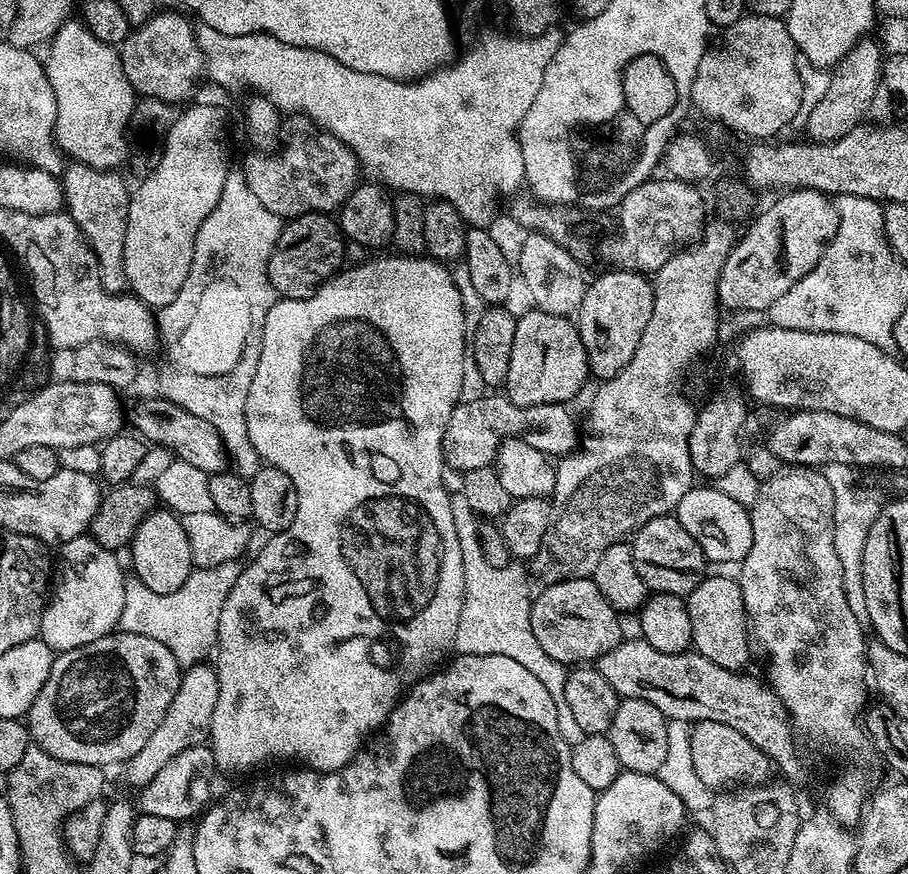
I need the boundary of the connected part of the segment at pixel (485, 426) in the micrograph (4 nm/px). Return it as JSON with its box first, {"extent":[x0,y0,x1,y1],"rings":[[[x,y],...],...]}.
{"extent":[442,395,578,474],"rings":[[[507,395],[500,396],[476,396],[473,400],[461,399],[455,410],[450,414],[450,422],[446,422],[446,434],[442,438],[442,450],[444,462],[449,469],[457,474],[463,474],[470,470],[487,468],[495,461],[496,452],[504,440],[524,440],[526,446],[534,446],[534,450],[542,450],[549,458],[559,458],[576,451],[578,447],[578,428],[576,432],[576,420],[572,417],[573,409],[568,404],[543,404],[542,406],[518,406],[510,402]]]}

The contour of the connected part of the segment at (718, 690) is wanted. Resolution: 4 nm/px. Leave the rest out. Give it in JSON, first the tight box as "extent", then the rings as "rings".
{"extent":[594,638,743,721],"rings":[[[643,638],[621,639],[614,650],[602,654],[594,661],[594,666],[614,686],[622,698],[642,698],[658,706],[669,721],[709,720],[714,718],[742,718],[742,678],[743,671],[731,672],[718,662],[710,662],[700,652],[689,650],[678,654],[662,654],[654,650]]]}

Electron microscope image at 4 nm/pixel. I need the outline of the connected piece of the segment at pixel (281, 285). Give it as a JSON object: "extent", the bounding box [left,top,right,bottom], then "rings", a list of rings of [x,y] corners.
{"extent":[268,212,346,300],"rings":[[[314,212],[289,219],[281,227],[278,242],[268,259],[268,280],[272,283],[277,297],[286,300],[301,300],[318,291],[330,277],[335,276],[345,267],[344,244],[346,245],[346,240],[341,233],[340,225],[331,215]]]}

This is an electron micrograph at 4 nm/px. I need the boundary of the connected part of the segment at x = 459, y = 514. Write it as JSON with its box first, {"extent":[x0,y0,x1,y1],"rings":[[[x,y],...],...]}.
{"extent":[450,490,533,656],"rings":[[[458,490],[451,491],[450,512],[455,515],[454,528],[459,536],[459,546],[464,550],[463,558],[465,560],[465,578],[463,590],[462,611],[459,614],[458,628],[455,630],[455,642],[453,647],[459,655],[466,656],[485,656],[486,654],[496,654],[496,648],[492,644],[528,644],[528,632],[533,630],[530,623],[530,610],[532,596],[528,590],[530,588],[530,574],[525,563],[514,560],[508,566],[492,566],[491,562],[485,558],[479,548],[478,536],[474,530],[478,518],[466,499],[466,494]]]}

